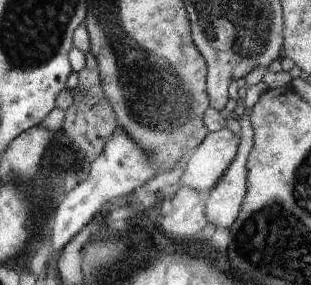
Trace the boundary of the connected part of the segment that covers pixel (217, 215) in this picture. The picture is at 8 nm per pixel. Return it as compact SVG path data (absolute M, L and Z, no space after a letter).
M250 109L236 116L240 123L237 155L225 170L223 177L205 196L206 218L217 228L229 229L235 223L246 194L248 155L254 140L249 113Z

